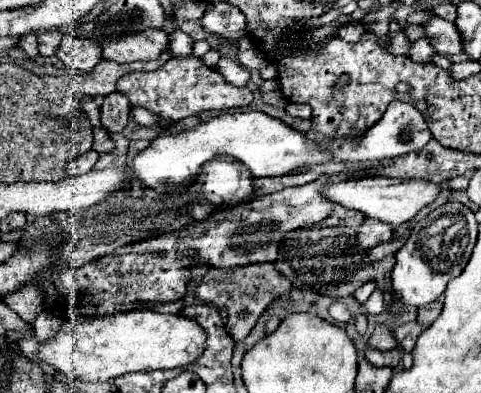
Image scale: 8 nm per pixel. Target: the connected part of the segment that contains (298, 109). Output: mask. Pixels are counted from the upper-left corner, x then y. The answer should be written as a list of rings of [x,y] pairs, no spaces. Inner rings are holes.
[[[290,104],[287,112],[291,116],[299,116],[299,118],[310,119],[312,116],[312,109],[308,104]]]

